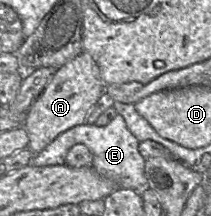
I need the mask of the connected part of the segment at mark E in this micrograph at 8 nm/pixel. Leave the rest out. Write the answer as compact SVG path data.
M117 113L115 118L106 126L96 124L81 124L61 133L41 152L35 154L29 163L35 167L65 165L70 148L76 144L84 144L93 155L92 168L101 176L114 182L116 187L141 191L147 187L145 162L139 152L139 141L129 131L124 118Z

